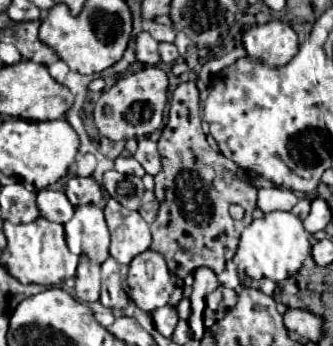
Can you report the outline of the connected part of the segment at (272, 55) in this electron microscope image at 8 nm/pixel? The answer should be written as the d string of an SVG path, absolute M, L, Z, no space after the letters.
M268 21L244 33L242 43L250 57L264 59L270 67L288 63L300 49L298 33L288 21Z

